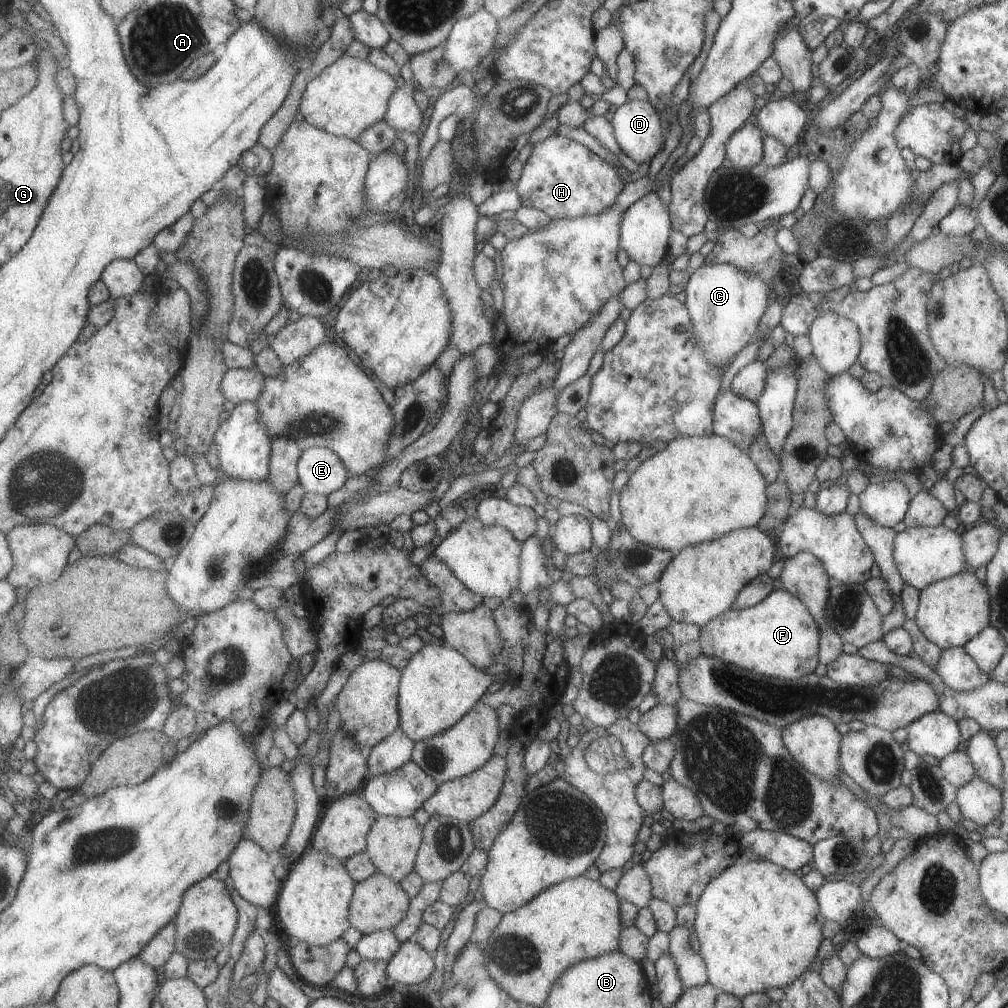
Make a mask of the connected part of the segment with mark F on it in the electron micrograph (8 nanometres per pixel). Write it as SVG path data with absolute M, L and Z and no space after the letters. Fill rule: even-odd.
M776 589L754 606L726 610L701 627L699 635L702 654L772 678L802 678L819 663L820 629L804 602L785 589Z

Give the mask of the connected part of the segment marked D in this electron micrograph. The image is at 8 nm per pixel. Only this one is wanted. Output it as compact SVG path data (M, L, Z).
M630 100L618 106L612 127L620 149L638 165L652 160L663 148L660 112L649 101Z

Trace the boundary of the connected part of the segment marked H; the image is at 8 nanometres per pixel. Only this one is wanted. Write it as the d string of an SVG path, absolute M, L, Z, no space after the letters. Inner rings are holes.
M558 134L534 148L517 190L522 194L525 205L542 210L553 220L596 215L614 205L624 189L617 170L575 139Z

